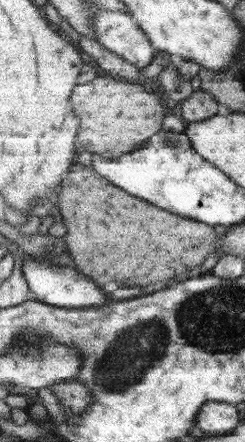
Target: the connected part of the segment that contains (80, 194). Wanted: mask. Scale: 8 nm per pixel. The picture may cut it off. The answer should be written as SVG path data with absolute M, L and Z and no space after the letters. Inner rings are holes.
M74 164L72 171L67 173L62 181L60 193L55 201L59 204L64 225L68 227L68 237L64 237L64 240L68 241L68 249L74 257L76 269L92 277L100 285L104 285L106 281L116 281L120 287L138 287L182 277L186 279L186 275L190 275L192 269L202 265L208 259L208 255L214 253L221 240L221 235L216 233L214 226L198 223L194 219L184 219L122 191L120 187L104 179L91 164ZM114 217L122 217L124 227L114 227L114 223L110 223L114 221Z

